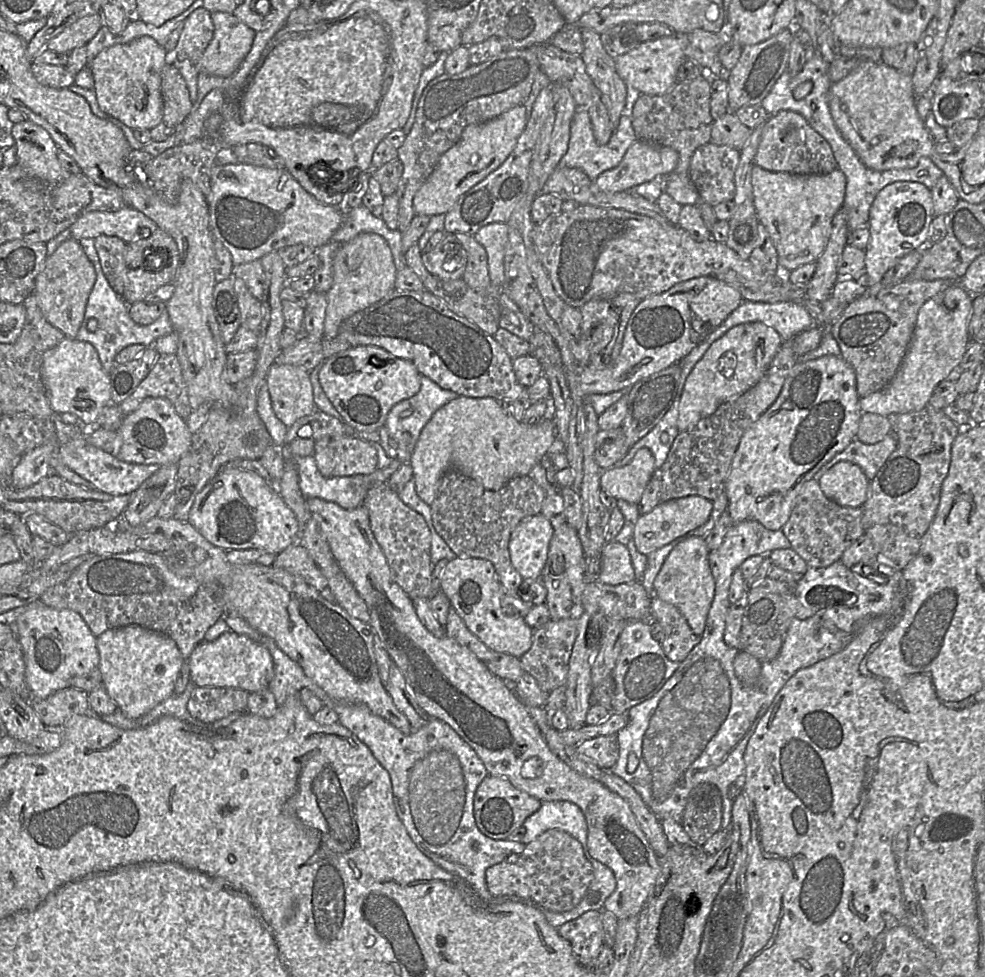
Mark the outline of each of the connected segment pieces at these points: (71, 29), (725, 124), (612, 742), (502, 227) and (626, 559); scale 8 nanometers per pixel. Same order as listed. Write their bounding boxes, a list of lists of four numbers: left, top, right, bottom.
[[45,13,101,53],[711,111,752,151],[575,734,618,769],[474,223,508,287],[597,538,635,585]]

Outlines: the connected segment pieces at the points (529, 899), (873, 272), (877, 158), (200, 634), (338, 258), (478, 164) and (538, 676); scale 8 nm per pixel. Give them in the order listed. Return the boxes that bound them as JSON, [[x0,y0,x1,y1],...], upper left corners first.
[[485,829,594,912],[864,181,933,287],[829,62,935,171],[39,550,226,660],[324,233,396,338],[413,106,527,216],[520,617,578,692]]

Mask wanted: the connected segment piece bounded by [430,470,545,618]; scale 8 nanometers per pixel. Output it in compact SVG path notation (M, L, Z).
M449 470L442 476L437 496L430 505L435 530L458 558L473 557L492 562L504 592L501 608L508 616L525 618L534 607L519 597L518 590L524 579L511 562L509 541L521 521L541 513L544 498L544 489L529 475L515 477L493 492L460 472Z

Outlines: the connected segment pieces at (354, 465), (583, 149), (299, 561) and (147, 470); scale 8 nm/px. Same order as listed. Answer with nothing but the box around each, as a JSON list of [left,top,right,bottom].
[[312,435,377,478],[558,107,637,180],[271,544,336,602],[49,415,160,496]]

